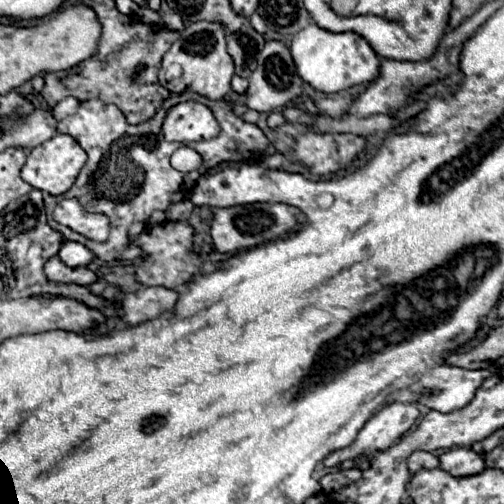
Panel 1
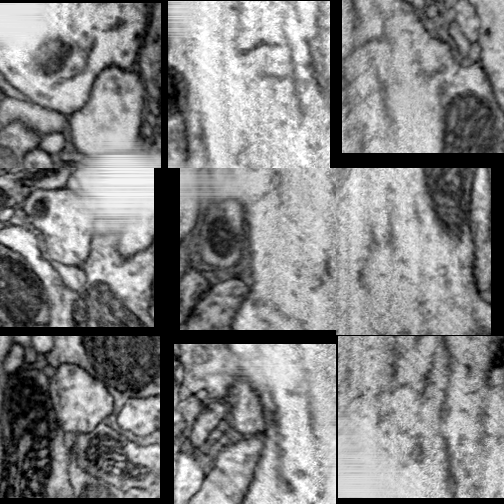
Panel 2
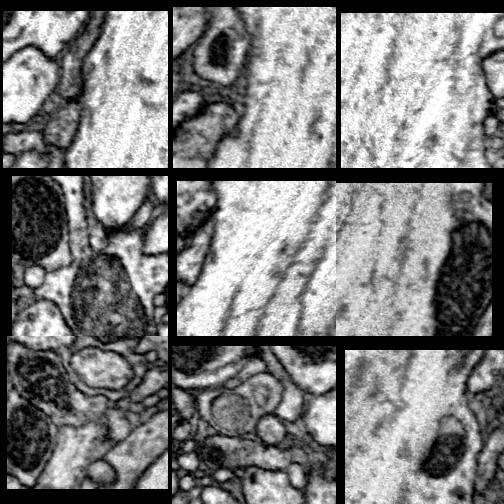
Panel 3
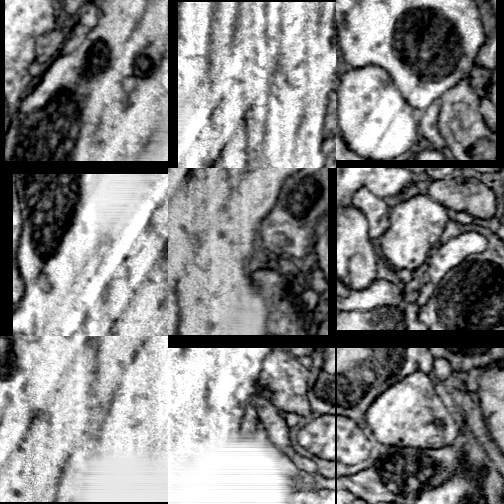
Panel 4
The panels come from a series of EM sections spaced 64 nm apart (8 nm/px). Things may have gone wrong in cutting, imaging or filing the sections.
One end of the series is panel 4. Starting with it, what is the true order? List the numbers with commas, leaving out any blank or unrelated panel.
4, 3, 2, 1

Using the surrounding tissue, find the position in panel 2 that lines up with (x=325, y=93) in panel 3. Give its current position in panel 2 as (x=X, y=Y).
(x=323, y=230)

